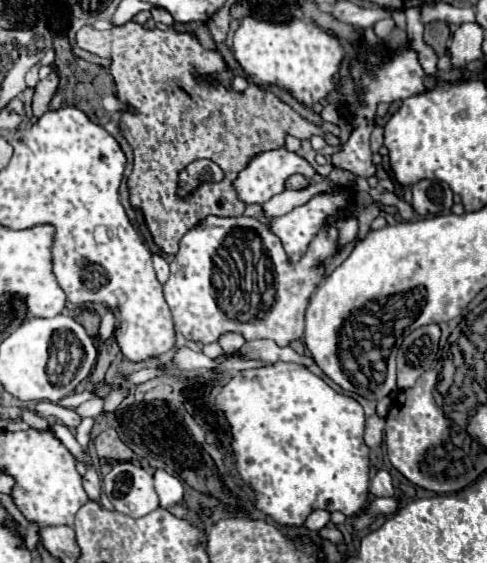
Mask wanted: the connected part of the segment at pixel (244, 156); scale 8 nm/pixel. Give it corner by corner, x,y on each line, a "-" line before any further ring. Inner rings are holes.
127,22
123,26
97,32
91,26
83,26
77,32
75,38
77,46
97,54
101,58
111,60
111,74
117,84
117,98
123,106
131,106
133,112
121,110
119,112
119,130
127,138
127,142
133,148
133,172
127,178
129,188
129,202
137,210
141,210
145,224
153,236
153,242
165,252
165,254
177,254
179,242
183,234
187,234
193,226
197,226
207,216
241,216
245,210
245,204
237,198
233,180
237,178
239,170
249,162
251,156
281,148
287,134
293,134
299,140
311,138
315,134
323,136
323,132
333,132
339,136
339,128
323,122
323,126
313,126
309,120
301,118
289,104
281,102
271,90
263,90
257,84
249,82
249,86
243,92
235,92
231,88
233,72
227,68
227,62
221,54
207,52
201,48
197,38
191,32
175,32
173,28
167,30
155,30
155,40
159,46
147,46
147,30
135,22
-
207,76
215,78
215,82
209,82
-
209,158
221,170
225,172
225,178
221,184
205,184
197,190
195,200
171,200
171,194
177,190
177,178
179,172
193,160

